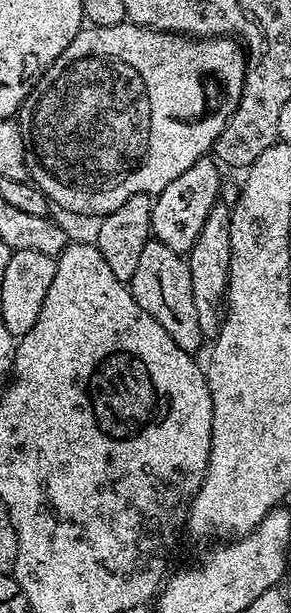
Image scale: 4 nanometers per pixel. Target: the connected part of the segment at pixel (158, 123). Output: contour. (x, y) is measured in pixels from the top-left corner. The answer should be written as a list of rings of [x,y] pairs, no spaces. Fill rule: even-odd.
[[[127,20],[115,26],[91,26],[79,30],[78,35],[56,56],[56,60],[40,76],[32,92],[18,109],[16,121],[26,149],[26,173],[29,181],[55,207],[70,214],[91,214],[94,220],[116,212],[124,200],[137,194],[157,196],[176,176],[188,172],[196,160],[207,157],[213,151],[216,140],[224,132],[228,120],[236,112],[242,94],[246,91],[246,52],[233,37],[192,38],[185,34],[169,34],[166,30],[150,30],[146,26],[135,26]]]

